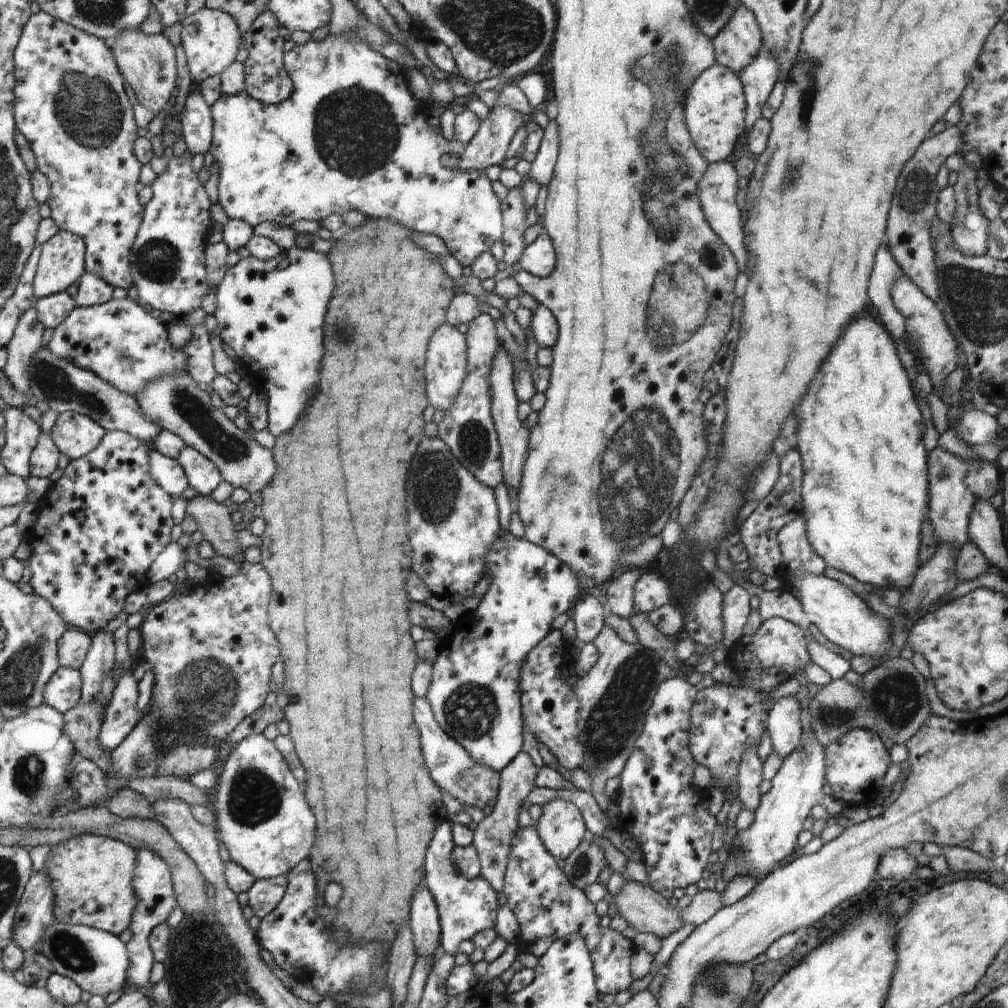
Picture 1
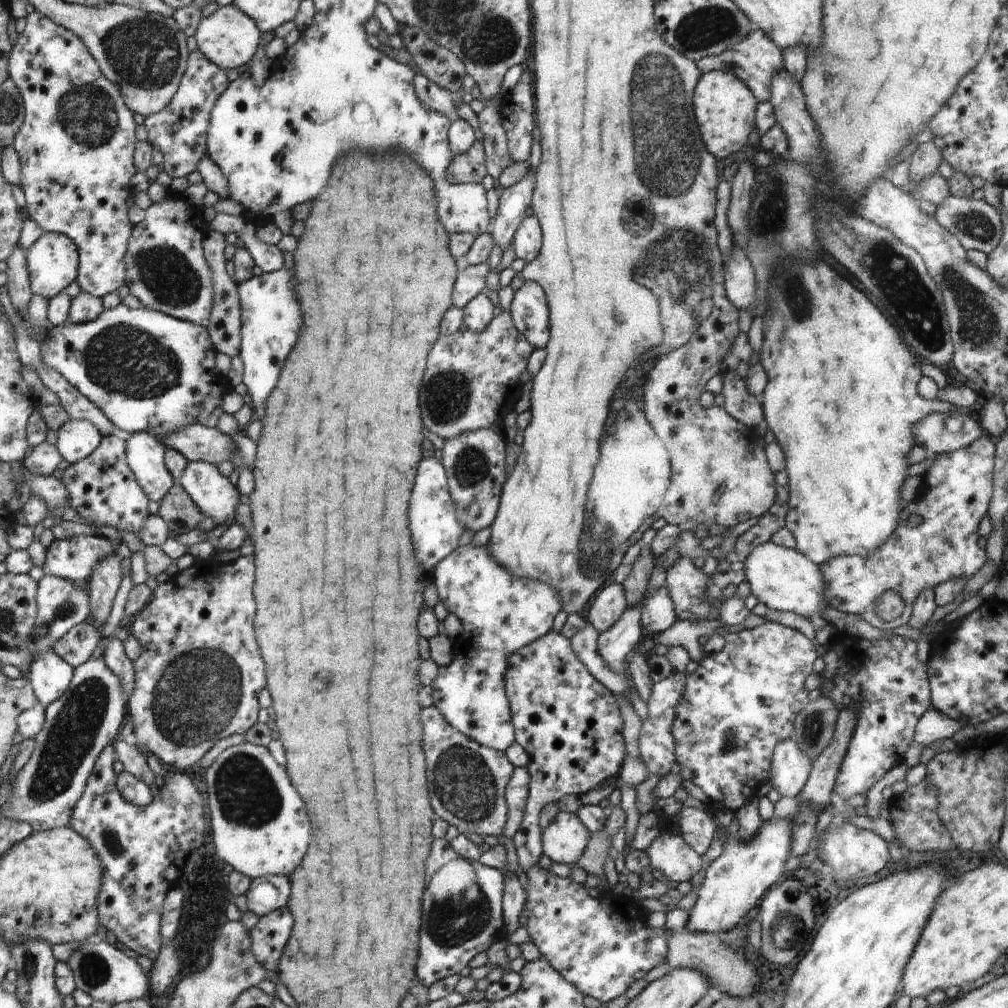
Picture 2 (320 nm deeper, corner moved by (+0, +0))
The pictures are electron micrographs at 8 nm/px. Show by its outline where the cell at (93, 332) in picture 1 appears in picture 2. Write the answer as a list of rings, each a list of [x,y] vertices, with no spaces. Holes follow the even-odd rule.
[[[120,304],[116,308],[105,309],[100,312],[100,316],[93,322],[84,322],[81,324],[75,324],[67,322],[62,325],[54,325],[48,330],[48,336],[46,340],[39,344],[40,358],[44,362],[44,366],[52,370],[56,370],[67,382],[70,382],[72,386],[76,386],[80,394],[85,398],[88,398],[92,404],[94,404],[108,419],[109,422],[122,430],[125,435],[132,435],[136,432],[146,430],[152,430],[156,434],[172,434],[188,424],[197,424],[198,412],[202,410],[202,402],[208,398],[208,396],[224,396],[226,394],[226,388],[224,388],[224,378],[216,371],[216,354],[217,350],[214,348],[213,340],[209,337],[209,330],[201,325],[180,320],[169,315],[163,314],[159,311],[152,311],[146,308],[138,308],[133,310],[128,306]]]

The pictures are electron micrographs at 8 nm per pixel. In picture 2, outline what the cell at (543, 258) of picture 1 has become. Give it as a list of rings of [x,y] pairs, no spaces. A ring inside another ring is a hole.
[[[526,216],[513,238],[514,252],[526,263],[534,261],[542,248],[542,230],[536,216]]]

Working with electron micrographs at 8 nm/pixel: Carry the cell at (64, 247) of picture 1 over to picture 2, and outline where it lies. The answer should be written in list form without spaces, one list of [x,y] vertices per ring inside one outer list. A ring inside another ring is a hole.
[[[44,232],[40,239],[32,244],[26,258],[32,293],[49,299],[60,295],[70,282],[76,280],[76,272],[79,272],[78,252],[74,242],[69,237],[57,233]]]

